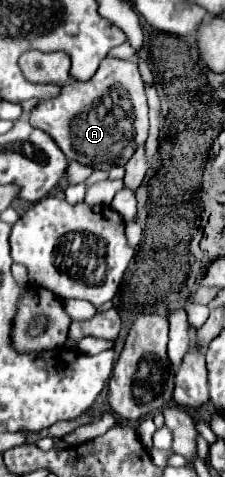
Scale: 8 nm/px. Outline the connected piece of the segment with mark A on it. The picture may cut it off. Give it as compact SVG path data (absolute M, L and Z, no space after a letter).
M27 50L25 56L19 58L19 68L29 82L56 84L61 88L57 98L41 100L31 110L29 122L47 132L69 160L87 164L95 170L111 170L113 166L127 164L135 148L145 142L149 130L147 96L137 64L131 60L105 58L95 76L87 82L73 80L69 76L70 65L69 56L61 51L45 53Z

